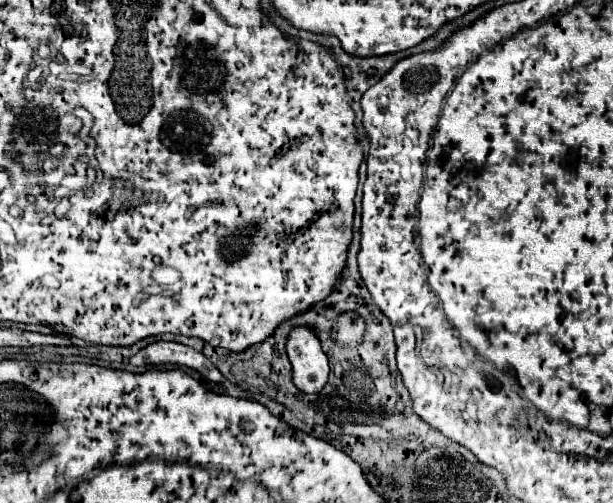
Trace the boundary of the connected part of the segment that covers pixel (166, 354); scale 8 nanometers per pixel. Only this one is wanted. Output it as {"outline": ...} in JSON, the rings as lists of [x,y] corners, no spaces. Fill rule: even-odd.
{"outline":[[[156,341],[150,343],[148,347],[140,349],[132,359],[132,365],[142,367],[142,365],[182,365],[196,369],[202,377],[206,377],[212,383],[222,381],[222,373],[212,365],[210,359],[206,359],[202,353],[180,345],[180,343],[168,343],[168,341]]]}

